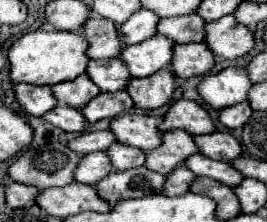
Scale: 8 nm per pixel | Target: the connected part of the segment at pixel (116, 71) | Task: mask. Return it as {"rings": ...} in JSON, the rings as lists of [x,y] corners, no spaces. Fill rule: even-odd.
{"rings":[[[120,57],[90,61],[88,63],[88,75],[102,91],[126,89],[130,79],[132,79],[130,71],[126,71],[126,63],[122,63]]]}

